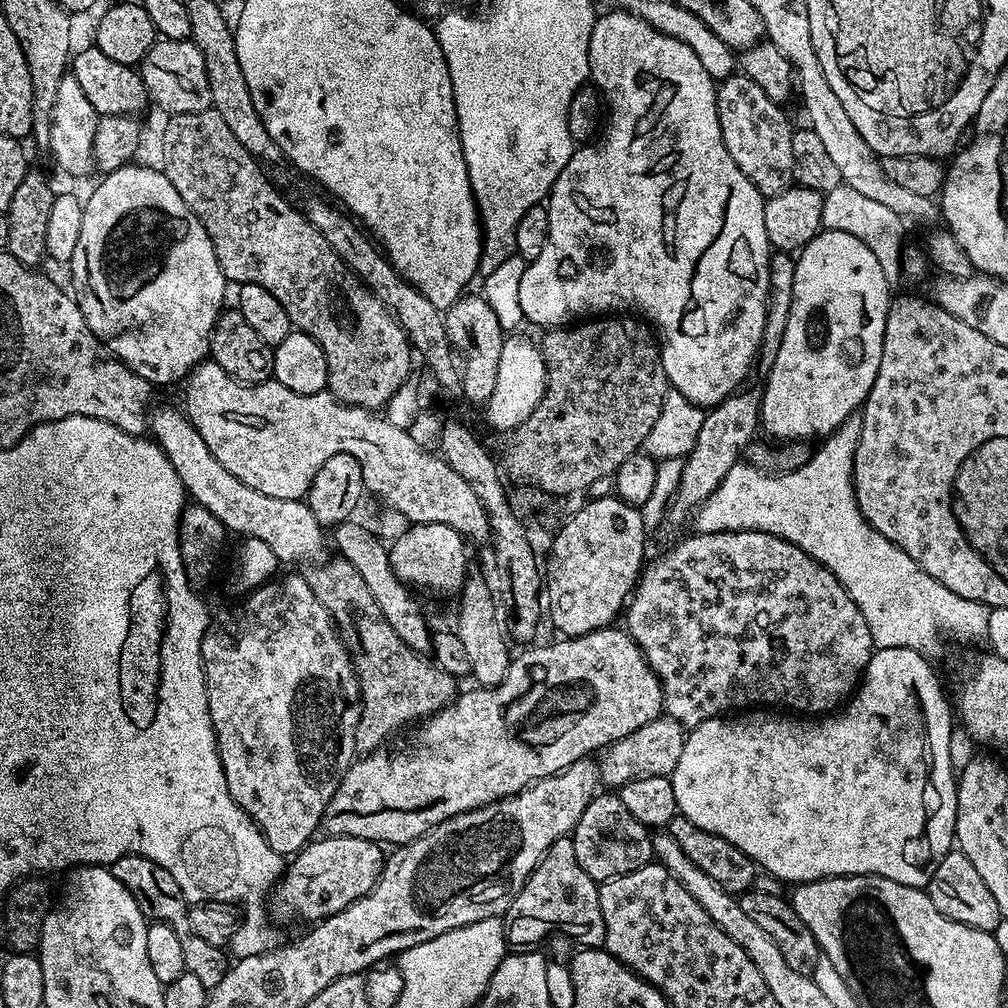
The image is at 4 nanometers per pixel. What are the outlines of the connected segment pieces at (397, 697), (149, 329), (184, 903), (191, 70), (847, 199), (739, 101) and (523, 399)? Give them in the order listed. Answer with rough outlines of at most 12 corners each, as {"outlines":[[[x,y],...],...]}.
{"outlines":[[[350,562],[306,572],[360,683],[356,750],[452,703]],[[159,167],[107,173],[70,261],[86,326],[179,385],[224,272]],[[133,852],[110,870],[145,920],[182,941],[185,972],[216,988],[229,953],[191,932],[190,900],[166,866]],[[191,38],[157,39],[138,65],[164,114],[212,107]],[[840,183],[822,226],[873,251],[890,288],[903,281],[903,219]],[[743,74],[716,89],[730,158],[767,198],[793,187],[794,124]],[[509,335],[482,412],[511,433],[542,402],[539,347]]]}

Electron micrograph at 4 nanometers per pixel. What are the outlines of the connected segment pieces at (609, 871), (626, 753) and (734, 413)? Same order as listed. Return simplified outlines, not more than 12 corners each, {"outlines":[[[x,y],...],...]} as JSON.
{"outlines":[[[597,794],[570,835],[597,882],[653,863],[653,833]],[[662,714],[608,745],[601,781],[671,777],[684,725]],[[761,389],[707,409],[667,523],[689,523],[761,427]]]}

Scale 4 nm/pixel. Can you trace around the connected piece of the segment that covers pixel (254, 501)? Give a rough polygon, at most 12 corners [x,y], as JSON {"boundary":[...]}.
{"boundary":[[157,403],[151,439],[185,493],[277,561],[316,562],[325,529],[304,500],[246,486],[179,407]]}

